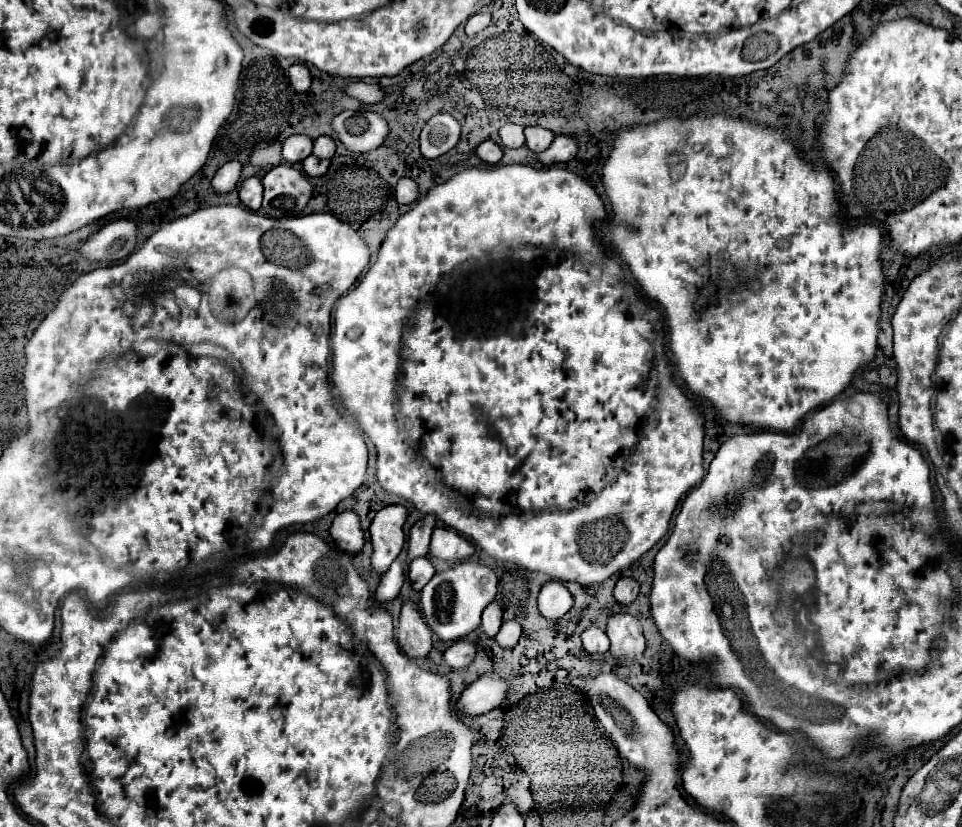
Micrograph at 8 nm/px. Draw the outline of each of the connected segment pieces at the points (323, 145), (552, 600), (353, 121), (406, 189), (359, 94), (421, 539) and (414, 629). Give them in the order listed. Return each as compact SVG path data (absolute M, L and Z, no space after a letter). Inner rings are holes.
M324 135L324 137L318 137L314 141L314 151L312 151L314 157L318 157L318 159L332 159L334 151L336 151L334 139L330 139L330 137Z
M548 581L538 595L538 611L544 619L560 619L572 607L574 599L562 581Z
M342 111L332 119L332 129L334 137L356 153L380 147L388 135L388 123L372 111Z
M402 177L396 183L396 187L392 189L392 193L400 205L408 205L408 203L414 203L418 199L418 187L410 177Z
M356 81L356 83L348 83L344 87L344 93L348 97L354 97L362 103L378 103L384 99L384 93L378 89L378 85L368 85L364 81Z
M426 515L424 519L420 519L410 529L410 537L408 537L408 559L410 561L428 555L430 537L432 537L432 529L434 527L436 527L436 519L432 515Z
M406 601L398 619L398 645L410 659L426 657L432 649L432 631L426 627L418 609Z

